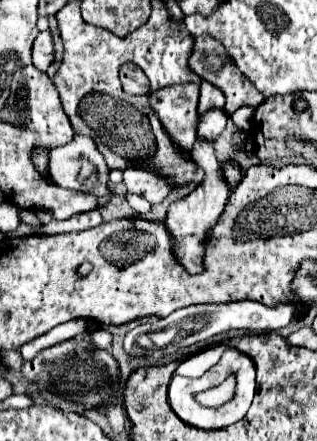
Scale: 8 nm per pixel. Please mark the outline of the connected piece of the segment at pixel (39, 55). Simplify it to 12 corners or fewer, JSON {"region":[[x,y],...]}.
{"region":[[50,32],[34,40],[32,62],[46,70],[54,60]]}

